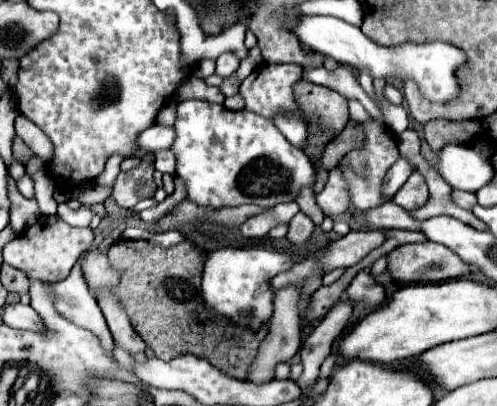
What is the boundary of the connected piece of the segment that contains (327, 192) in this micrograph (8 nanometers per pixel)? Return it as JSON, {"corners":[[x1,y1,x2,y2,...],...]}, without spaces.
{"corners":[[339,167,329,171,329,181,327,181,325,189,317,195,317,205,321,207,321,211,327,217,343,215,347,211,347,207,351,205,349,195,347,195,347,183,343,181]]}

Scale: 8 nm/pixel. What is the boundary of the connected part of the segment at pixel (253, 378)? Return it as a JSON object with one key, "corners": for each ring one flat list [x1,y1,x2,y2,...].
{"corners":[[285,287,275,293,275,313,273,313,273,319,269,325,269,335,259,345,259,351,257,351,255,361,251,363,247,381,251,381,251,383,271,381,275,365,289,361,299,351,299,347,301,347,301,319,299,319,297,303,299,303,299,293,295,291,295,287]]}

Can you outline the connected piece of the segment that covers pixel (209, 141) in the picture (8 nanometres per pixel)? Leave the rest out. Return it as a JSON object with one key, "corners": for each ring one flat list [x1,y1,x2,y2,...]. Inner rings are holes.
{"corners":[[199,99,179,101,173,129,175,141,171,151,177,159,177,175,187,187,187,197,201,207,245,205,231,201,275,207,277,203,295,201,301,187,315,183,315,167,307,155,293,147,273,121,247,109,229,111,223,105]]}

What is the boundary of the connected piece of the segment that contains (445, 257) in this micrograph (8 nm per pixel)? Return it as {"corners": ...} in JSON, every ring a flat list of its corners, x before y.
{"corners":[[415,243,415,245,409,245,411,249,393,249,389,255,387,255,387,271,393,275,395,281,401,281,401,283,439,283,439,281,447,281,447,279,457,279,457,277,463,277,463,275,469,275,475,269,475,265,467,265,465,261,459,259,457,253,451,253,449,249,445,249,443,245,439,243]]}

